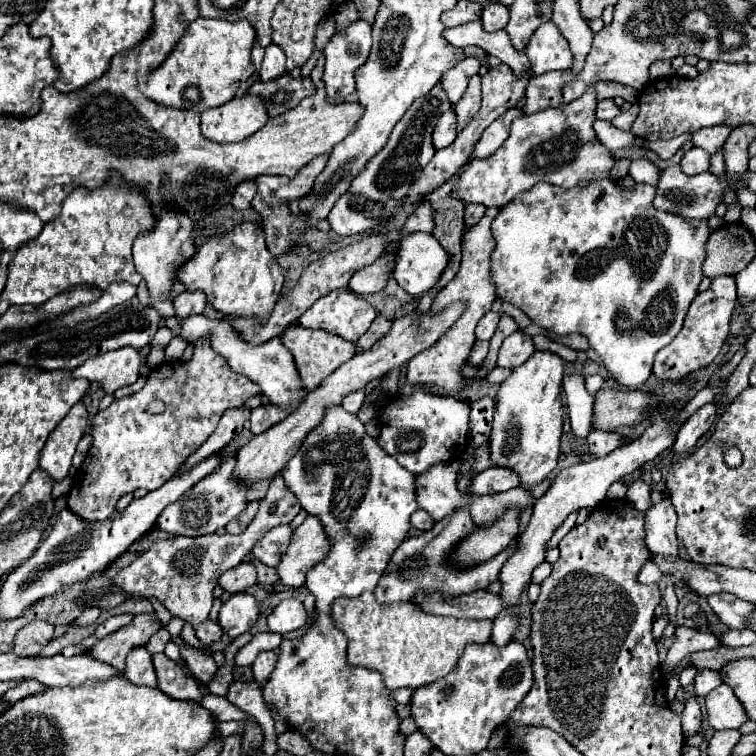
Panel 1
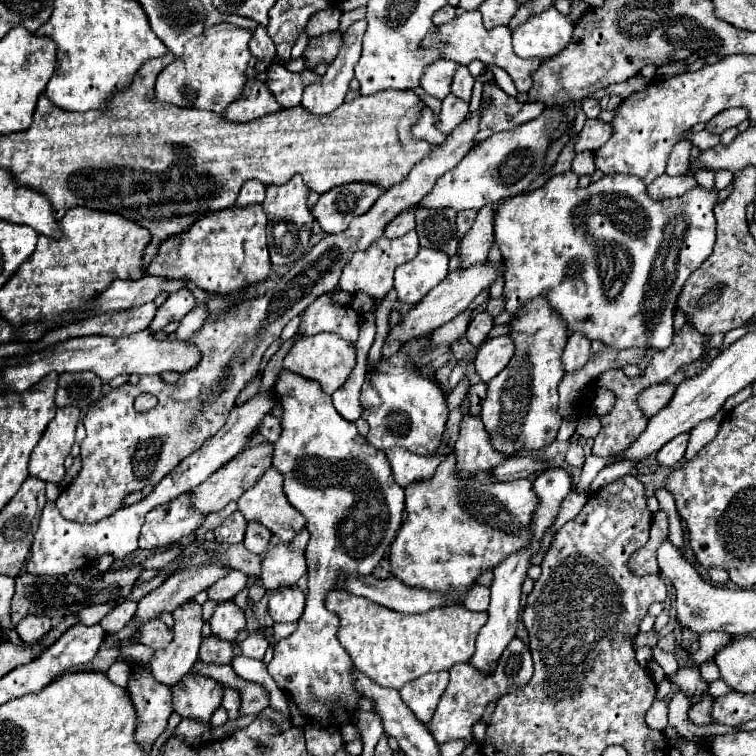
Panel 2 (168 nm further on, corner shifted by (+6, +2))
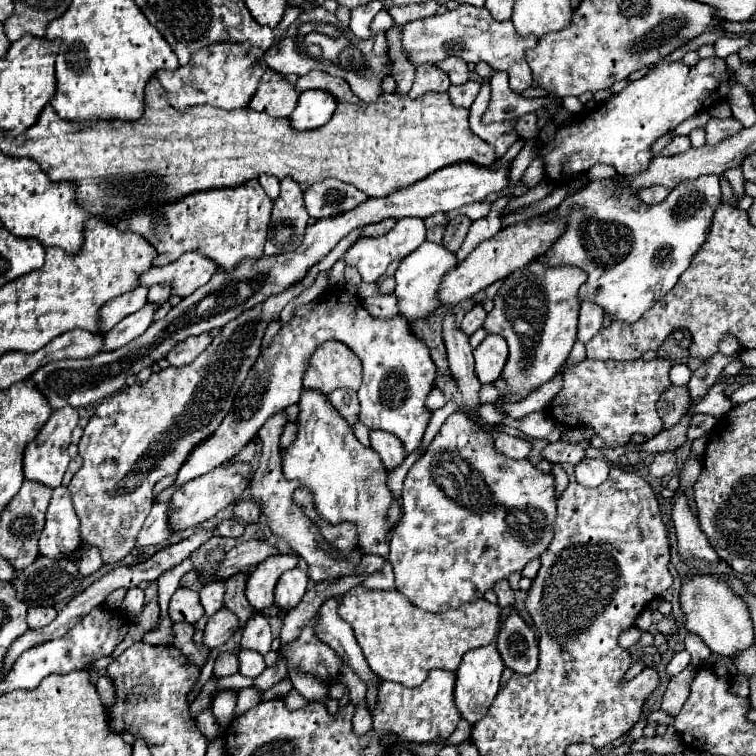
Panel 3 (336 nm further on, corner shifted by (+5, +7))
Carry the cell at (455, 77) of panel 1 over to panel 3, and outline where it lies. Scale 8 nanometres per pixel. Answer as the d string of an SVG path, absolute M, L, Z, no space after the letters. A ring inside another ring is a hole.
M424 63L416 69L416 79L410 89L410 97L418 97L426 91L448 91L450 79L446 77L446 71L442 71L436 63Z

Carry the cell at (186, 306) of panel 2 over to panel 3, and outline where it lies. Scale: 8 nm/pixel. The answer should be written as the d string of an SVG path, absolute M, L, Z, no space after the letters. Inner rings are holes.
M146 303L140 311L122 319L112 331L106 333L106 349L102 349L102 351L114 351L118 347L124 347L126 343L136 339L138 335L142 335L152 325L158 309L160 309L160 305Z

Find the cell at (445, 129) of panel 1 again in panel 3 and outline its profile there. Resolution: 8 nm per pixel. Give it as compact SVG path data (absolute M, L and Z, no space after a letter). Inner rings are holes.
M468 81L464 85L452 85L448 89L448 95L450 95L450 101L452 101L454 107L470 109L470 105L476 99L478 91L480 91L480 83L478 81Z

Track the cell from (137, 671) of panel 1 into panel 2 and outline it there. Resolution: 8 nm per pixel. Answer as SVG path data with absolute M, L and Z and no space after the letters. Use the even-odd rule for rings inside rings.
M141 664L137 670L141 672L133 672L129 678L129 692L137 714L135 742L145 754L151 754L155 740L167 728L167 720L173 712L173 694L169 686L153 678L147 664Z

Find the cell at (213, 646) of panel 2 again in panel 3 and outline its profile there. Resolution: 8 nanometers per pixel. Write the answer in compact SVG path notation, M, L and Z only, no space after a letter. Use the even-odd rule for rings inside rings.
M232 651L220 653L214 661L214 675L216 677L224 677L224 675L232 675L238 671L238 657Z

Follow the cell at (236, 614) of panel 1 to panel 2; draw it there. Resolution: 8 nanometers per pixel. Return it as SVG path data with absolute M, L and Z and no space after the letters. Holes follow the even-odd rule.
M229 600L229 602L217 604L217 610L213 612L209 626L211 626L213 636L235 642L239 632L245 630L245 614L239 610L235 602Z

